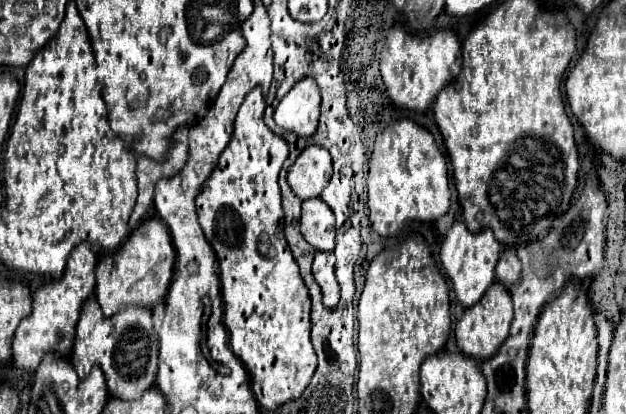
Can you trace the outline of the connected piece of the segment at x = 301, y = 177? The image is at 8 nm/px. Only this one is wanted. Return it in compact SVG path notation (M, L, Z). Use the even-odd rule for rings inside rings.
M310 145L300 153L294 165L288 169L288 185L302 201L322 195L322 189L330 183L332 159L326 149Z

